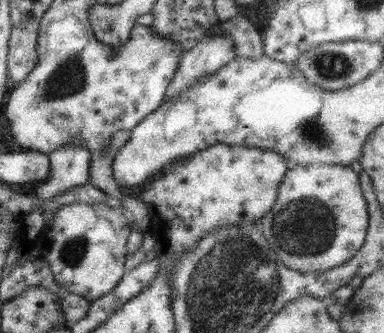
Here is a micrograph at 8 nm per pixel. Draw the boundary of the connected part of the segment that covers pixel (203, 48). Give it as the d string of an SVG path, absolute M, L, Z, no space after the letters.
M223 33L223 35L205 36L205 38L202 38L191 50L188 50L188 52L182 56L173 80L171 80L169 86L166 88L163 101L173 98L176 94L181 94L184 90L198 82L202 76L215 74L223 65L235 59L235 56L237 56L237 54L234 50L234 40L232 40L229 35Z

